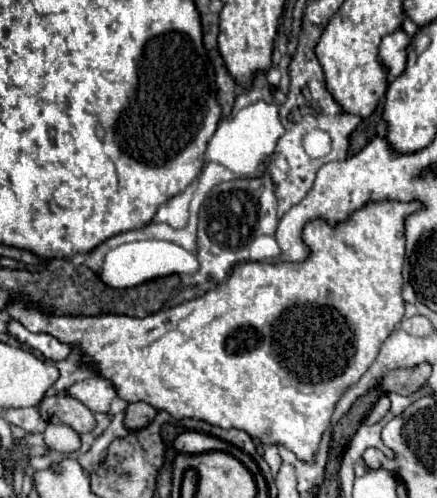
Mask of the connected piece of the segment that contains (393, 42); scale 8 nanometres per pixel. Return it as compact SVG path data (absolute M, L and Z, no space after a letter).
M396 30L382 38L378 48L380 64L388 70L390 78L396 78L406 68L406 48L410 44L410 36L404 30Z

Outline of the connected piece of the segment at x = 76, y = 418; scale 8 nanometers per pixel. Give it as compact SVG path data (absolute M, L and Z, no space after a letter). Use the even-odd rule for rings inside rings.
M56 394L44 398L40 402L40 416L42 420L52 424L68 424L80 434L86 434L96 426L94 412L68 394Z

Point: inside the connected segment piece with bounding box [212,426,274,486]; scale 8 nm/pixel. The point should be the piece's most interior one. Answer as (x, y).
(237, 437)

